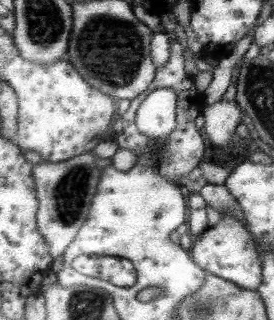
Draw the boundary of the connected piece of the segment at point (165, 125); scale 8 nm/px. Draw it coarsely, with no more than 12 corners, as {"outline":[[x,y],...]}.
{"outline":[[150,89],[136,126],[153,144],[177,125],[177,94]]}

